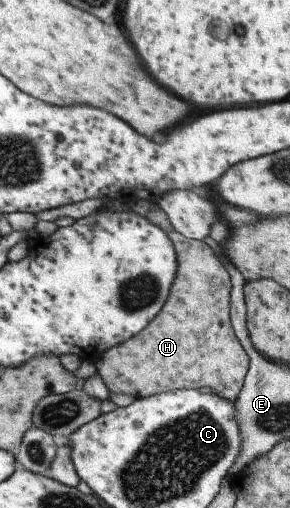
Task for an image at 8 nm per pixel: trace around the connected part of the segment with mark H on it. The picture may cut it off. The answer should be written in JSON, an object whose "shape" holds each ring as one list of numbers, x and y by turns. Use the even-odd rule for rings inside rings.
{"shape":[[157,202,151,203,156,205,146,216,171,236,179,256,179,274,167,304,157,317,141,333,108,349,98,361,99,372,112,394,130,394,136,399,141,399,176,389,203,389,234,402,243,385,249,358,228,322,229,274,220,264,216,252,206,242,184,236,174,228,172,221,168,220,166,212,157,205]]}

